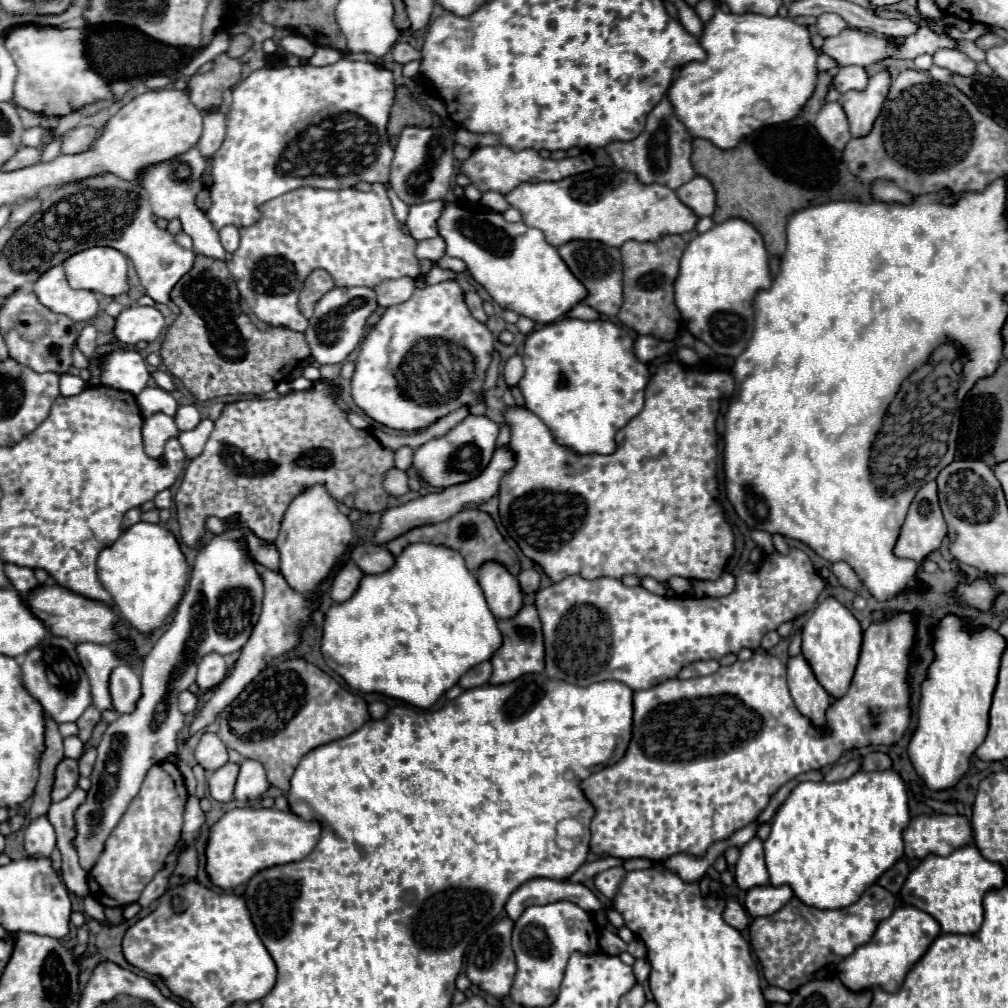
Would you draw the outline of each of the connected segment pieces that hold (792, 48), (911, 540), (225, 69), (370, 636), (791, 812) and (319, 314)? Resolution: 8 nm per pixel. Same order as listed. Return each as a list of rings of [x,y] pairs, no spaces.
[[[719,10],[713,20],[705,24],[701,46],[707,50],[707,60],[689,62],[681,68],[679,78],[669,88],[669,100],[675,108],[677,118],[689,128],[693,136],[711,140],[721,150],[735,148],[745,136],[753,134],[761,126],[783,124],[797,118],[815,92],[819,78],[819,52],[811,44],[811,32],[805,26],[795,24],[791,18],[725,14]]]
[[[929,482],[915,494],[911,502],[893,554],[897,558],[923,562],[931,552],[941,546],[945,534],[947,524],[937,502],[937,484]]]
[[[227,54],[217,56],[215,68],[205,74],[195,74],[189,80],[189,98],[199,110],[217,108],[223,100],[223,92],[233,88],[241,80],[241,64],[239,60],[229,58]]]
[[[417,542],[417,544],[409,544],[397,558],[395,558],[395,566],[383,574],[365,574],[359,582],[359,588],[355,590],[355,594],[341,602],[341,604],[333,604],[327,612],[325,612],[325,620],[323,620],[323,638],[321,638],[321,654],[325,658],[325,662],[329,666],[335,666],[335,672],[355,690],[355,692],[363,692],[363,694],[385,694],[397,700],[403,700],[411,706],[417,708],[429,708],[437,702],[437,698],[447,692],[451,686],[455,686],[459,682],[459,678],[473,668],[475,664],[489,660],[493,656],[493,652],[497,650],[497,644],[501,644],[501,634],[497,632],[497,620],[491,614],[491,610],[487,608],[483,590],[477,584],[477,578],[467,570],[463,556],[447,546],[435,546],[435,544],[425,544],[425,542]]]
[[[885,770],[885,772],[857,772],[853,774],[849,780],[845,782],[835,782],[835,784],[827,784],[827,782],[801,782],[791,796],[781,804],[781,808],[775,814],[775,820],[771,824],[771,834],[765,840],[765,862],[767,862],[767,870],[769,870],[769,884],[771,886],[789,886],[793,890],[793,894],[803,902],[809,904],[813,908],[821,908],[821,910],[833,910],[833,908],[847,908],[849,904],[857,902],[859,896],[863,894],[865,888],[869,888],[869,884],[875,884],[877,878],[889,870],[901,856],[903,856],[903,830],[907,830],[911,814],[909,814],[909,806],[907,806],[907,786],[901,780],[901,776],[893,770]]]
[[[357,286],[357,288],[333,288],[329,290],[315,306],[315,314],[309,320],[309,328],[305,330],[305,338],[311,348],[311,356],[319,364],[337,364],[343,362],[365,338],[367,318],[379,308],[377,294],[373,288]]]

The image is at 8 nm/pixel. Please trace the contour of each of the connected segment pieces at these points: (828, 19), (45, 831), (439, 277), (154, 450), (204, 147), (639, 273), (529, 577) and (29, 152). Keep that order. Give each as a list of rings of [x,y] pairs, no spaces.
[[[821,14],[817,18],[815,28],[817,28],[817,34],[821,38],[829,38],[829,36],[841,34],[847,28],[847,22],[841,16],[837,16],[837,14]]]
[[[41,816],[25,828],[25,852],[31,858],[49,858],[55,850],[55,830],[47,816]]]
[[[433,266],[425,276],[419,278],[419,288],[425,288],[425,286],[431,286],[431,284],[437,284],[437,282],[443,282],[443,280],[453,280],[455,274],[449,272],[449,270],[443,270],[439,266]]]
[[[153,414],[143,424],[143,444],[145,444],[147,456],[151,458],[159,458],[163,454],[165,442],[177,436],[179,436],[179,430],[173,424],[173,418],[167,414]]]
[[[207,112],[203,126],[203,136],[197,142],[197,148],[205,158],[211,158],[225,140],[225,116],[221,112]]]
[[[663,236],[659,242],[629,240],[621,246],[623,254],[623,292],[625,302],[619,310],[619,320],[637,334],[651,334],[661,340],[675,340],[681,328],[681,316],[673,302],[673,282],[679,272],[679,260],[685,250],[681,236]]]
[[[521,570],[517,574],[517,580],[519,580],[519,586],[521,586],[523,594],[533,594],[539,588],[539,574],[537,574],[537,570]]]
[[[21,148],[7,164],[3,164],[1,170],[11,172],[11,170],[19,170],[19,168],[25,168],[25,166],[31,166],[37,162],[41,162],[41,150],[39,148]]]

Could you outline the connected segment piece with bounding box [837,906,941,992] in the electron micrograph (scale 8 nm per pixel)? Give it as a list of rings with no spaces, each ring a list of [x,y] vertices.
[[[901,906],[893,912],[893,916],[889,916],[887,920],[883,920],[877,926],[877,932],[873,936],[873,940],[869,944],[863,944],[861,948],[857,948],[857,952],[853,952],[853,956],[847,956],[845,960],[841,960],[841,964],[837,966],[839,972],[839,980],[853,992],[861,992],[861,990],[873,990],[873,988],[883,988],[885,992],[897,992],[905,980],[905,974],[913,968],[913,964],[925,954],[925,950],[929,948],[929,944],[939,936],[941,928],[939,924],[925,912],[917,910],[915,906]]]

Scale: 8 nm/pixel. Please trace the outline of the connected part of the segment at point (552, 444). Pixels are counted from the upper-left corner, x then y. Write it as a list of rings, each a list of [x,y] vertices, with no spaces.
[[[665,362],[659,366],[657,374],[649,380],[647,388],[645,388],[645,408],[627,422],[625,428],[621,428],[617,432],[617,450],[613,454],[607,456],[599,456],[599,454],[575,454],[569,448],[561,446],[551,430],[547,428],[547,424],[535,416],[533,412],[529,412],[527,408],[507,408],[505,410],[505,418],[507,424],[511,426],[511,450],[515,452],[515,468],[511,472],[507,472],[503,476],[501,482],[501,490],[499,490],[499,516],[503,526],[507,528],[507,534],[517,542],[517,546],[521,548],[521,552],[531,558],[535,564],[539,564],[543,568],[543,572],[551,578],[551,582],[561,582],[565,576],[571,574],[579,574],[587,580],[595,580],[601,576],[609,576],[609,578],[623,578],[627,574],[645,578],[651,576],[659,582],[667,582],[671,576],[683,576],[689,580],[717,580],[723,574],[723,568],[729,560],[729,556],[733,554],[733,532],[731,526],[725,522],[723,518],[723,508],[719,506],[717,498],[717,480],[715,480],[715,458],[717,458],[717,432],[715,432],[715,420],[719,414],[719,400],[723,392],[733,392],[735,382],[733,382],[733,374],[729,372],[717,372],[717,370],[707,370],[705,366],[701,368],[689,368],[677,362]]]

